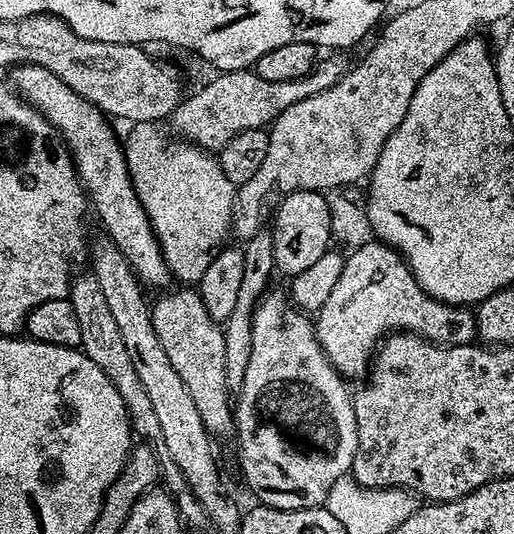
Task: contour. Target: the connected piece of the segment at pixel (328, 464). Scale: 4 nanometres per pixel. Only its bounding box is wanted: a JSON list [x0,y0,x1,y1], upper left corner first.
[234,290,358,510]

